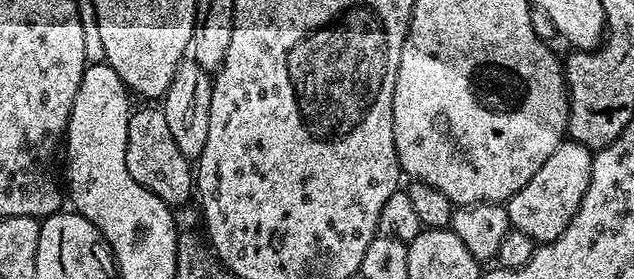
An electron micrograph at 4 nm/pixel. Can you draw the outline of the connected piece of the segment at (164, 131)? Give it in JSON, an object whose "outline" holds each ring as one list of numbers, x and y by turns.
{"outline":[[141,105,129,116,127,125,127,173,143,185,155,197,159,197,170,208,178,209,195,191,195,171,191,161,183,153,179,153,179,145,175,145,175,137,171,137,171,128,167,126,164,110,157,105]]}

